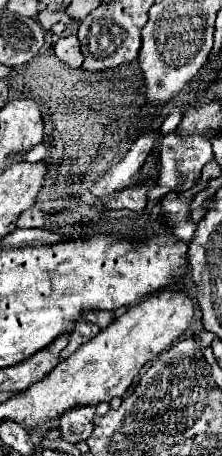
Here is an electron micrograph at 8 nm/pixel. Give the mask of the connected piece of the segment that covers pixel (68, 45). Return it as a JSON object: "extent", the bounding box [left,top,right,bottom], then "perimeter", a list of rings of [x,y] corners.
{"extent":[54,34,84,68],"perimeter":[[[74,34],[60,38],[60,40],[56,42],[56,46],[54,46],[54,52],[56,52],[56,56],[58,56],[62,62],[66,62],[70,68],[80,68],[82,62],[84,62],[84,56],[82,56],[82,52],[80,52],[80,42],[78,42],[78,38],[76,38]]]}

